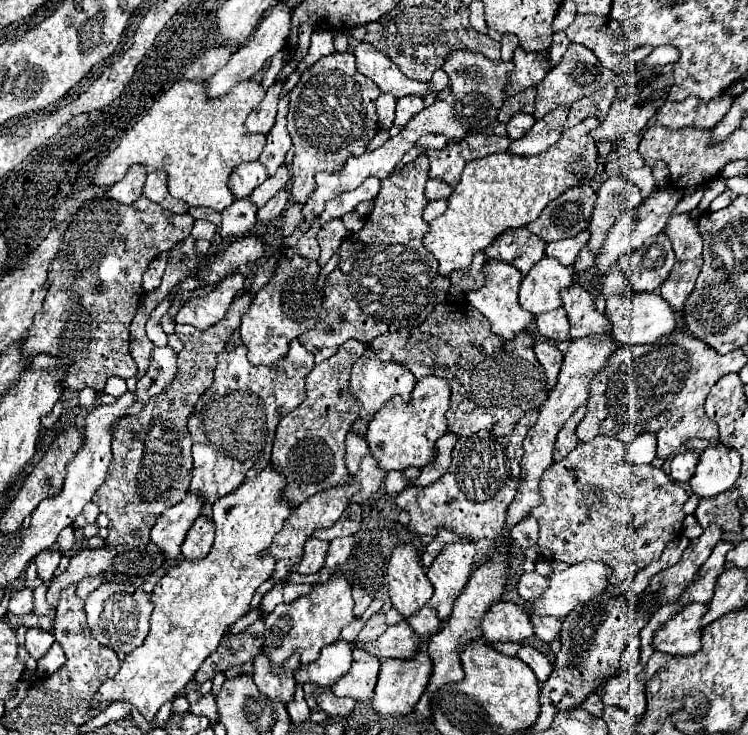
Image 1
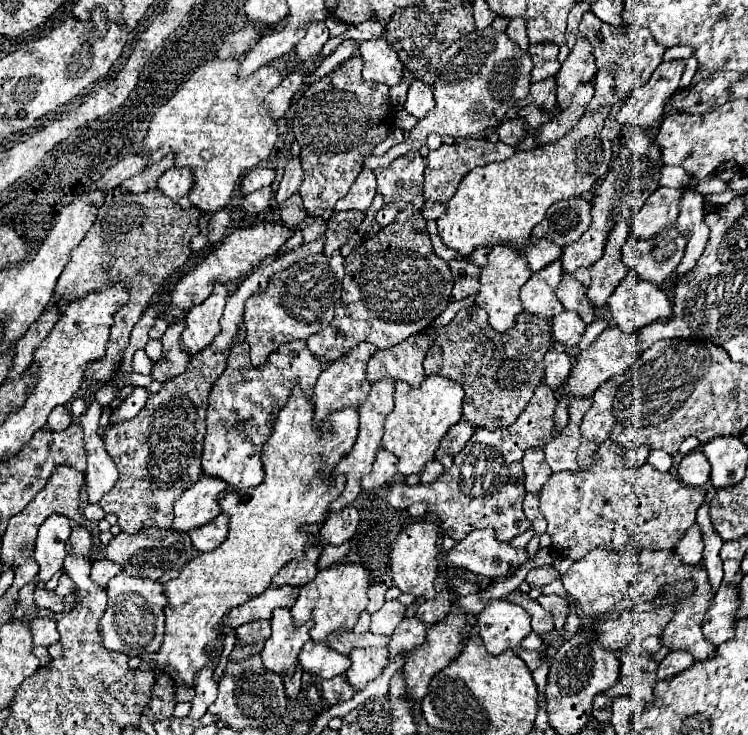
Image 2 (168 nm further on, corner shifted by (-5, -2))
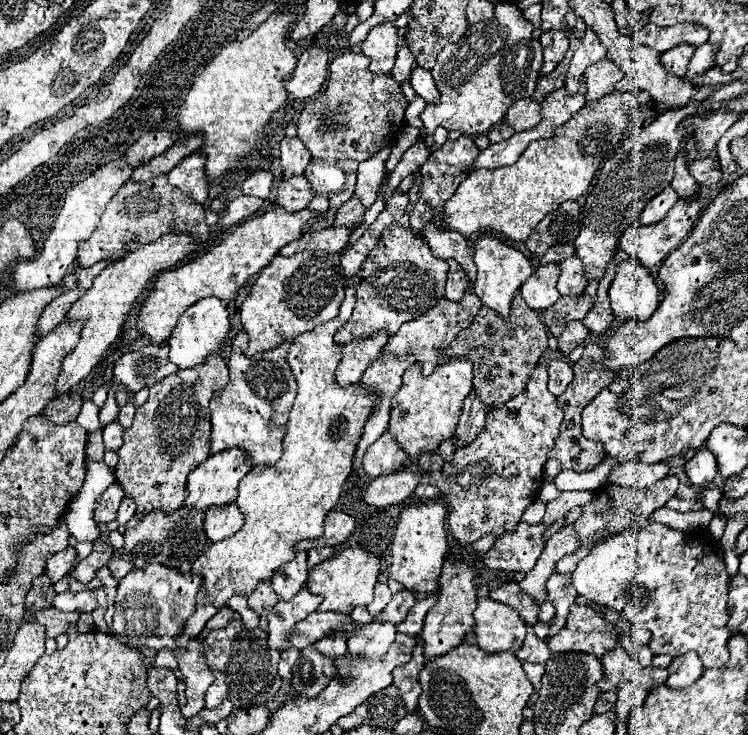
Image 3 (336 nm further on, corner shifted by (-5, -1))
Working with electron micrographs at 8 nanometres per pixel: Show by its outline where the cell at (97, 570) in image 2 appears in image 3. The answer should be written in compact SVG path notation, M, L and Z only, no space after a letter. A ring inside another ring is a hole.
M114 557L112 561L110 561L110 571L112 571L112 575L116 577L116 579L120 579L120 577L126 577L132 569L134 569L134 565L130 563L130 561L124 561L122 557Z

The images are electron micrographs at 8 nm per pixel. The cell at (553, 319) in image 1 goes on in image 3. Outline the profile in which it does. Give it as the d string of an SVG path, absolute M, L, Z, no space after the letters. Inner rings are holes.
M572 321L572 323L566 325L564 333L558 337L558 349L568 355L576 345L584 343L584 339L588 335L590 335L590 331L584 327L582 321Z

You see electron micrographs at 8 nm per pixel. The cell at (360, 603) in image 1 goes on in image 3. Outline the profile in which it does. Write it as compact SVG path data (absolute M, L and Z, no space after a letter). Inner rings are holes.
M378 583L376 589L374 589L374 601L368 605L368 611L376 617L376 615L388 605L390 597L392 597L392 593L390 593L388 585L386 585L386 583Z

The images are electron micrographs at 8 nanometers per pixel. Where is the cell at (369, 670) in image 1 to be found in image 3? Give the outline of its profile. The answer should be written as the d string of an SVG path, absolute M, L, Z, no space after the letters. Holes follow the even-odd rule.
M374 619L368 625L360 625L360 633L354 633L348 639L348 651L354 655L364 655L374 661L384 655L384 649L392 645L396 637L396 627L390 621Z

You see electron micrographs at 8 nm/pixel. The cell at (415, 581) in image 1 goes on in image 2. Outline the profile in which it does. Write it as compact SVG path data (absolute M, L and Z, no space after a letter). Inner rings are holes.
M434 520L412 522L398 534L390 552L390 572L400 592L414 594L416 598L426 598L426 600L432 600L436 596L434 578L436 578L436 566L438 566L436 562L438 538L440 538L440 532Z

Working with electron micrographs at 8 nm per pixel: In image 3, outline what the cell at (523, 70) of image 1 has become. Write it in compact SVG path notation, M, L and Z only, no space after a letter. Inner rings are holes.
M544 31L540 35L540 43L544 49L544 63L542 63L542 73L548 75L554 71L554 67L562 61L566 49L568 49L568 35L564 31Z

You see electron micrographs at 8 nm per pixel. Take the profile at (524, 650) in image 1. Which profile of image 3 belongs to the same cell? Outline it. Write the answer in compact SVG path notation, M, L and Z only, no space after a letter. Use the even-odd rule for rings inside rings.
M528 625L528 635L524 639L522 649L516 653L520 661L530 661L530 663L546 663L550 659L550 649L544 639L538 639L532 625Z

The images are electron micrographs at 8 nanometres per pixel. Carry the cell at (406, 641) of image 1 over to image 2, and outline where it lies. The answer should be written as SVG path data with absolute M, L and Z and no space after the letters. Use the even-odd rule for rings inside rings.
M342 632L342 634L332 634L328 640L328 646L338 650L340 654L350 654L354 648L370 648L370 646L384 646L388 648L390 636L380 636L372 632L364 634L354 634L354 632Z

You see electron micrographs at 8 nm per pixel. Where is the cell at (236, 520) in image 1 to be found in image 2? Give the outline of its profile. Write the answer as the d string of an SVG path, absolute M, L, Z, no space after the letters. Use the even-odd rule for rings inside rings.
M292 392L288 404L278 414L274 432L264 444L264 482L256 488L228 492L220 500L220 508L230 520L228 538L216 550L196 556L176 580L164 584L168 604L164 606L166 632L162 646L156 654L142 656L140 666L132 668L134 674L150 670L156 678L168 674L176 688L194 686L196 674L210 660L206 648L218 638L216 626L224 624L228 610L234 610L264 592L272 584L274 574L278 574L288 562L304 556L304 550L314 542L312 536L308 538L298 530L302 524L322 522L328 514L330 502L340 496L340 490L344 490L344 476L338 476L336 484L330 486L330 474L338 460L348 454L356 442L358 410L344 408L332 414L328 422L324 422L322 434L310 422L312 412L312 400L306 400L302 392ZM168 666L176 670L176 676L166 670Z

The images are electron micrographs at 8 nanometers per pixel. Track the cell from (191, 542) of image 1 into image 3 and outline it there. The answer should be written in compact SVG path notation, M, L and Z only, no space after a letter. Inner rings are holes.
M236 503L226 505L224 509L208 509L204 519L206 535L212 541L220 541L234 535L236 531L240 531L242 525L244 525L244 515L240 513Z

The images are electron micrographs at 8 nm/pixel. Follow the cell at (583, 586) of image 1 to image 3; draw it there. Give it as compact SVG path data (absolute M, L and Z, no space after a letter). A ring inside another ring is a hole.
M650 523L650 525L642 527L642 529L626 529L626 531L618 533L618 535L614 535L614 537L608 537L606 541L598 543L598 545L590 551L590 555L586 555L586 557L578 563L578 567L574 569L574 573L572 573L572 585L576 587L578 595L582 595L582 597L586 597L586 599L590 599L590 601L594 601L594 603L600 603L600 605L604 605L604 607L610 607L610 609L614 609L618 615L622 615L624 619L628 619L628 621L632 621L632 623L636 623L636 625L648 629L648 631L652 633L652 639L650 639L650 649L652 649L652 653L656 653L656 655L664 653L664 655L676 657L676 655L684 655L684 653L688 653L688 651L696 651L698 657L704 661L704 667L722 667L722 665L728 661L726 643L728 643L728 639L730 639L730 635L732 635L732 633L726 629L726 623L728 623L728 581L730 581L730 575L726 573L724 559L718 555L716 549L718 549L718 545L716 545L714 541L710 541L710 537L708 537L706 533L702 533L702 531L698 531L698 533L676 531L676 529L670 529L670 527L660 525L660 523Z

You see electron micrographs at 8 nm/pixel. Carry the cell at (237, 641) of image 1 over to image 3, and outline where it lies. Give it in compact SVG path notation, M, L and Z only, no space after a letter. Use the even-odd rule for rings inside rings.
M262 581L254 593L248 597L248 605L256 615L268 615L272 607L280 601L280 597L272 591L272 581Z

